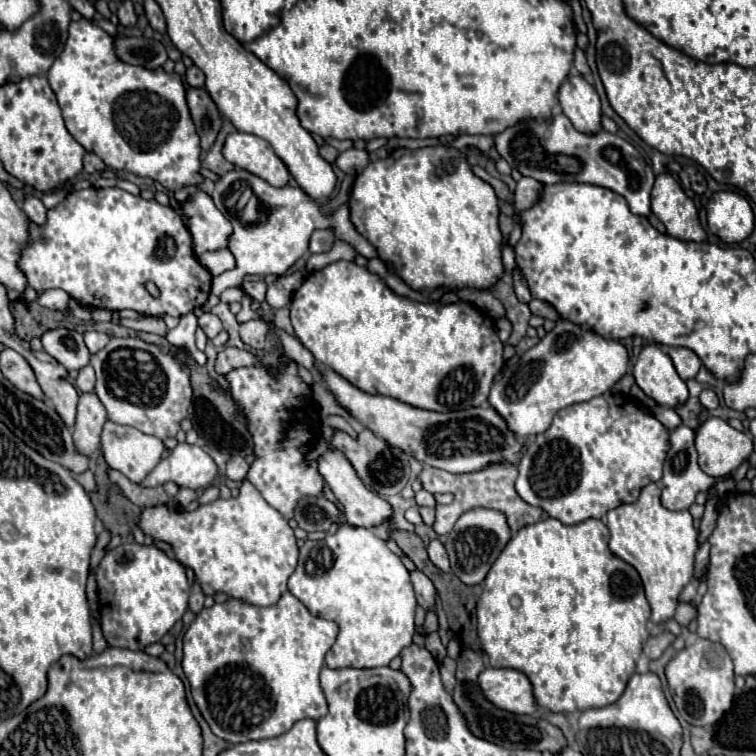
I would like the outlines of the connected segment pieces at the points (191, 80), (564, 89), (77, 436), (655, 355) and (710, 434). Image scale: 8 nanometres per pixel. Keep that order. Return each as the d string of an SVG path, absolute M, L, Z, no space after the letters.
M191 65L191 67L187 69L187 73L185 73L185 81L187 81L191 87L203 87L205 75L203 75L203 71L201 71L199 67Z
M571 73L561 85L559 105L581 133L597 133L597 129L601 129L603 113L599 95L579 73Z
M81 393L77 405L77 425L73 429L73 439L79 453L91 457L93 451L99 449L99 435L105 421L107 413L99 397L95 393Z
M657 345L643 347L633 367L633 377L643 393L657 405L677 407L689 399L685 381L677 375L669 355Z
M719 417L705 419L695 433L699 465L715 479L731 475L753 453L751 437Z

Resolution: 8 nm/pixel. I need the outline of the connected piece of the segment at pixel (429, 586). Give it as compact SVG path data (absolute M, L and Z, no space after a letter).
M413 571L411 573L411 583L415 587L415 597L417 597L417 603L425 609L425 611L431 611L435 607L435 587L433 583L421 573L421 571Z

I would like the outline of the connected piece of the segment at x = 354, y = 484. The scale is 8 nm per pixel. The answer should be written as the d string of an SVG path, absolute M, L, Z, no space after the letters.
M327 451L319 457L319 473L323 475L325 483L329 485L329 489L337 495L337 499L343 503L343 509L345 509L345 521L353 527L365 527L365 529L371 529L375 525L383 525L383 523L389 523L393 519L393 507L383 499L379 497L377 493L369 491L363 481L357 477L355 469L351 467L351 463L345 459L345 455L341 451Z

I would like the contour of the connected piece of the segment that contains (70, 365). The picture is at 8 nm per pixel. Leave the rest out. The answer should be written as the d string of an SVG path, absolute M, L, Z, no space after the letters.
M65 327L51 329L49 333L41 335L41 343L51 357L55 357L63 367L67 367L67 371L81 369L91 359L83 335L73 329L65 329Z

